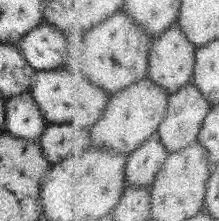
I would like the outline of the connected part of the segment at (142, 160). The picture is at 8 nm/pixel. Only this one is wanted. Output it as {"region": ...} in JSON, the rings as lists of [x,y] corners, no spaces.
{"region":[[[159,134],[145,141],[137,150],[128,155],[126,166],[128,187],[151,186],[170,153]]]}

